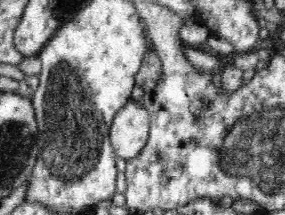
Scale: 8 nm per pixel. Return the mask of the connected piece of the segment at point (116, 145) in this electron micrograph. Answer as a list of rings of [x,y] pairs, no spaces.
[[[130,99],[112,120],[110,143],[116,156],[126,161],[135,158],[146,145],[150,129],[150,116],[140,100]]]

